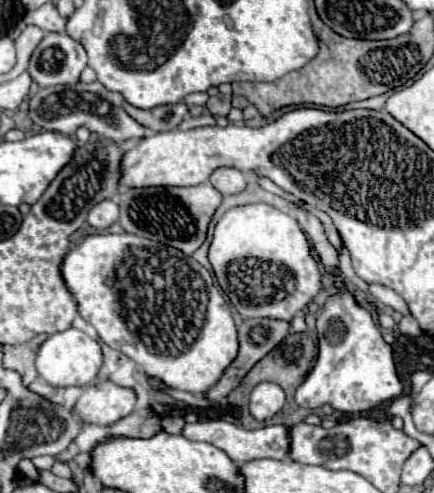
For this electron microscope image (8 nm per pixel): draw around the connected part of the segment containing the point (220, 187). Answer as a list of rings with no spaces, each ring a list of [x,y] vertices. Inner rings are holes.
[[[221,167],[221,169],[213,171],[213,175],[211,175],[209,181],[223,195],[241,193],[245,189],[245,185],[247,185],[245,173],[241,173],[237,169],[229,169],[229,167]]]

